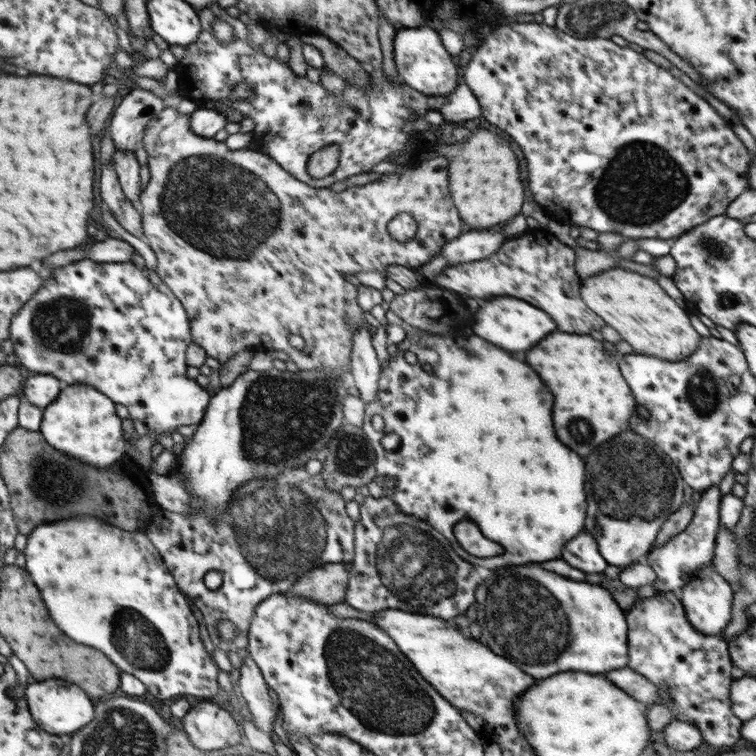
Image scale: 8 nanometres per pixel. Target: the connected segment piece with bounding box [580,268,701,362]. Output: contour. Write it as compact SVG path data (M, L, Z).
M612 268L598 276L586 278L580 294L588 308L604 318L608 326L618 330L622 340L626 340L638 354L678 362L688 358L700 344L701 336L692 328L688 314L652 278L644 278L622 268Z

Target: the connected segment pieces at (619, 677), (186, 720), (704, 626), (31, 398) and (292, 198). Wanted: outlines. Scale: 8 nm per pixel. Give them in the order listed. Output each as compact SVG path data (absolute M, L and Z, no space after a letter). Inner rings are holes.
M630 668L608 672L606 678L612 680L616 686L620 686L622 690L626 690L630 696L634 696L636 700L640 700L644 704L658 703L658 700L665 702L665 696L660 696L656 685Z
M204 700L192 707L179 722L197 749L220 750L246 743L240 732L240 725L232 718L230 711L221 708L211 700Z
M713 562L704 569L700 569L684 589L678 593L680 603L686 612L688 622L700 632L700 634L720 634L728 626L732 616L732 603L734 594L732 586L726 582L713 568Z
M35 373L26 379L22 390L24 401L44 409L52 404L61 393L62 381L51 374Z
M176 108L163 109L151 122L148 122L146 136L143 138L142 148L148 154L148 168L150 173L150 182L140 194L141 219L143 232L148 238L150 248L155 252L157 258L156 272L162 279L162 282L176 295L182 306L187 312L187 318L191 330L192 340L206 350L206 354L216 358L218 362L226 364L235 354L246 350L274 350L285 352L301 372L311 373L312 370L321 370L328 368L333 374L338 374L340 378L349 379L350 370L348 364L351 364L350 355L352 355L352 333L360 324L367 324L364 318L365 311L357 303L357 287L348 282L345 274L359 276L362 273L378 270L384 274L388 266L398 264L406 266L409 269L423 267L432 258L438 255L438 252L444 248L444 244L458 238L462 234L462 220L458 218L456 206L450 204L450 192L448 192L448 160L442 156L424 156L418 160L407 163L402 166L402 171L388 174L384 173L383 180L370 182L365 186L346 189L343 192L332 192L328 187L324 189L313 188L300 180L292 177L287 170L284 170L270 155L260 153L254 149L230 150L224 142L218 142L216 139L205 139L192 131L190 126L191 116L181 116ZM398 213L408 213L416 219L417 234L414 238L400 242L388 233L388 223ZM298 334L304 338L304 348L298 350L288 342L288 336Z

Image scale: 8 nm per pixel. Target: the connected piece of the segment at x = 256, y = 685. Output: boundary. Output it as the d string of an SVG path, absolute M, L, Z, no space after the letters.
M247 650L242 662L244 664L239 668L240 679L237 683L241 690L240 696L244 698L246 706L252 713L252 721L255 726L271 736L274 732L273 724L279 706L276 706L269 696L269 686L261 674L260 668L254 663Z

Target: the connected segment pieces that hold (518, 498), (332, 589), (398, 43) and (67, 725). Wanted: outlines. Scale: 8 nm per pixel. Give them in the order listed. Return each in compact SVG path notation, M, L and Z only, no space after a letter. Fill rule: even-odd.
M406 327L406 338L397 344L398 353L396 356L389 356L388 365L381 367L380 379L378 379L379 392L376 393L376 401L370 401L365 404L363 429L368 437L368 441L372 443L376 453L375 469L378 478L392 478L394 480L394 493L392 500L404 511L404 513L418 517L428 522L437 532L440 532L450 543L451 548L466 562L488 570L496 570L508 564L526 564L526 562L544 562L544 560L554 560L560 556L564 544L574 538L576 534L580 534L584 530L584 520L586 520L586 492L584 492L584 462L582 458L568 450L568 446L564 446L556 434L554 434L554 426L552 426L552 394L548 390L548 386L538 378L538 374L522 360L516 360L512 354L504 352L498 346L492 346L490 342L484 342L478 336L470 336L470 338L446 338L446 336L428 335L426 331L417 329L416 327ZM405 352L414 352L417 358L416 364L406 362ZM430 364L430 370L425 370L422 366ZM380 414L384 419L384 427L382 430L375 430L372 425L372 416ZM396 432L400 436L400 447L398 451L388 451L382 446L382 438L386 434ZM460 520L472 520L478 524L478 528L482 530L482 534L498 544L504 546L504 554L498 558L477 558L471 556L463 550L454 538L454 524Z
M327 563L303 574L289 590L322 605L336 605L345 602L349 572L344 564Z
M428 26L396 31L393 54L397 74L403 83L428 96L446 96L460 84L458 66L442 44L438 30Z
M50 678L44 681L36 681L25 689L25 698L30 707L32 718L39 724L42 730L48 734L60 736L78 732L84 726L94 720L94 704L90 702L85 690L80 686L68 682L64 678Z

